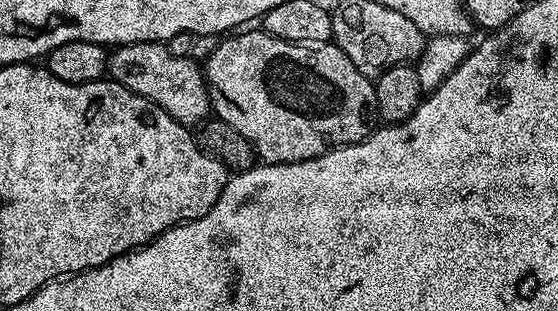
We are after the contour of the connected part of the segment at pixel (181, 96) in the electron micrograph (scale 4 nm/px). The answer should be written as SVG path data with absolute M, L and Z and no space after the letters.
M125 43L117 46L110 55L110 75L126 89L158 104L179 123L200 125L209 118L208 82L204 79L203 70L191 58L174 57L164 43Z

